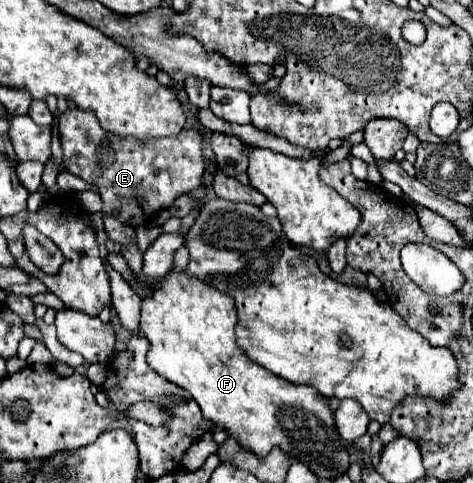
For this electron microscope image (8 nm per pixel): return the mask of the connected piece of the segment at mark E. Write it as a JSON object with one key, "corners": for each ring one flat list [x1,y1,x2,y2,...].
{"corners":[[67,107,57,121,65,169,87,183,95,183,103,199,103,213,117,217,125,225,137,227,147,219,147,215,167,209,179,195,201,187,205,171,203,129,183,129,173,137,147,139,139,143,139,139,123,139,103,131,97,115,79,107]]}

